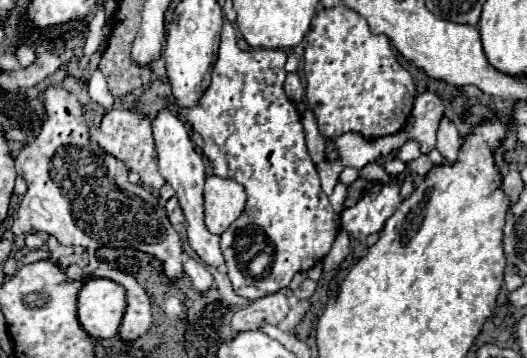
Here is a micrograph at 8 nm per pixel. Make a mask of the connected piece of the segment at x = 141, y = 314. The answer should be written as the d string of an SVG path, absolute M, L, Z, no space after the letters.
M102 265L98 267L94 273L94 277L106 275L108 279L120 283L126 289L126 313L124 319L120 323L120 333L118 337L122 341L136 341L138 337L142 337L152 323L152 313L150 313L150 299L146 295L146 291L138 285L138 281L132 275L126 275L118 269L112 269L110 265Z

